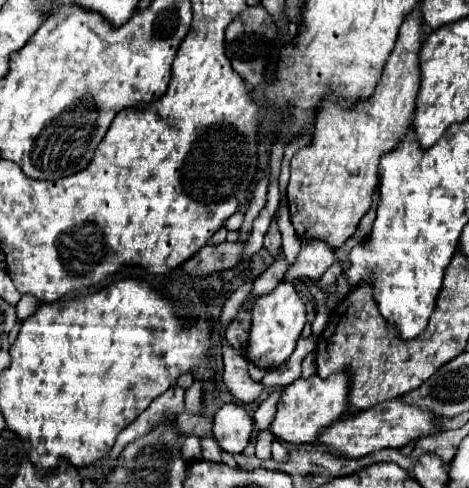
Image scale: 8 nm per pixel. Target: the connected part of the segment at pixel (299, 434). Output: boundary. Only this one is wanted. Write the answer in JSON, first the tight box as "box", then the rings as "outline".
{"box":[271,368,349,444],"outline":[[[349,368],[329,376],[327,380],[315,374],[311,378],[299,378],[293,384],[289,384],[277,404],[277,416],[271,424],[271,432],[277,438],[285,442],[293,442],[293,444],[315,442],[319,430],[331,424],[333,420],[337,420],[349,408],[349,378],[347,376],[349,376]]]}

